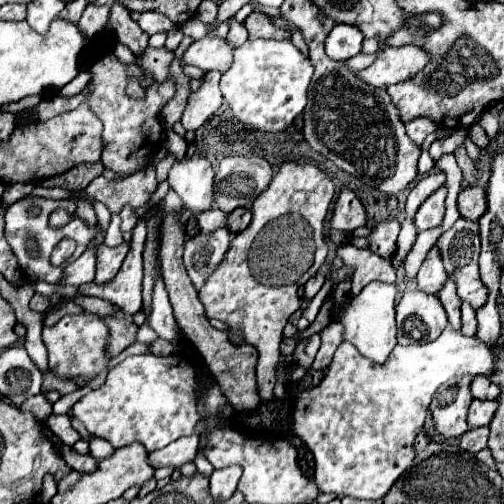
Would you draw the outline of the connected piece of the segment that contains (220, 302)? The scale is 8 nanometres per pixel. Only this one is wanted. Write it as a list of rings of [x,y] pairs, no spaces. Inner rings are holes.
[[[283,162],[279,172],[273,176],[269,188],[253,202],[251,206],[251,224],[235,234],[231,240],[231,248],[227,250],[219,268],[209,276],[205,286],[199,290],[199,300],[205,306],[207,318],[217,318],[229,326],[229,334],[243,332],[243,342],[251,344],[259,352],[257,362],[257,388],[263,402],[271,402],[273,386],[275,386],[275,366],[279,362],[279,344],[283,340],[283,328],[289,316],[299,310],[299,286],[303,286],[309,278],[317,274],[321,264],[327,256],[327,240],[325,240],[325,218],[329,212],[329,204],[335,196],[333,180],[317,166],[307,162]]]

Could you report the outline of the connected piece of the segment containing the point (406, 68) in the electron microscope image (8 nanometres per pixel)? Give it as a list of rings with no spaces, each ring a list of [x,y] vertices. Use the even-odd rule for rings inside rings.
[[[389,46],[377,60],[359,72],[361,80],[373,84],[377,88],[387,88],[391,84],[399,84],[411,80],[419,70],[423,70],[431,62],[429,52],[421,46]]]

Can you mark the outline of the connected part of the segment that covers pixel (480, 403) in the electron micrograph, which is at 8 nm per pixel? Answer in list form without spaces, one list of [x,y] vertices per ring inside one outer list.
[[[473,400],[471,408],[469,408],[469,428],[479,428],[479,426],[487,426],[491,424],[491,418],[497,410],[497,400]]]

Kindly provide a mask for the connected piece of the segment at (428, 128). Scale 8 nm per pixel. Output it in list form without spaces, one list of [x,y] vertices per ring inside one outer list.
[[[417,118],[407,124],[407,134],[415,144],[421,144],[435,130],[437,130],[437,124],[433,124],[431,120],[425,120],[425,118]]]

